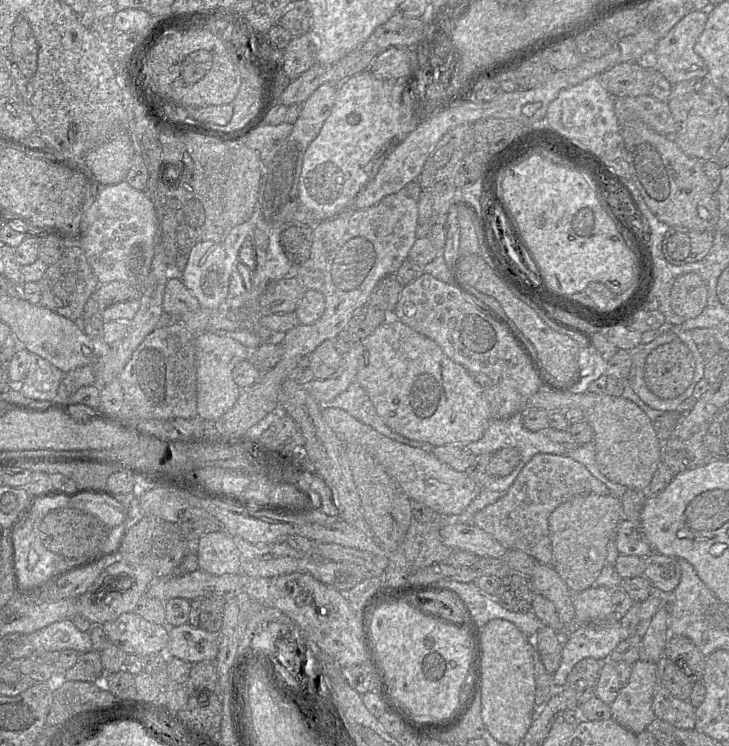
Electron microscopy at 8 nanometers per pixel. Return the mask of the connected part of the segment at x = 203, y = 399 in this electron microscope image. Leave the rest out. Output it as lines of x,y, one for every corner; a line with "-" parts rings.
202,332
196,339
198,416
216,421
237,402
240,389
233,379
233,369
240,361
249,359
250,349
225,334

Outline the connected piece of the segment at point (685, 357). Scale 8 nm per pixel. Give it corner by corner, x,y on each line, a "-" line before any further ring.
680,340
665,343
646,358
644,381
647,388
661,399
674,399
688,389
694,376
695,360
690,349

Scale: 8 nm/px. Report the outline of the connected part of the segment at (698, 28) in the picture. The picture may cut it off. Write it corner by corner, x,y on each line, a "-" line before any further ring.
708,9
692,10
661,38
652,53
652,68
658,70
672,85
690,79
707,78
708,68
704,60
694,51
694,45
703,32
708,18

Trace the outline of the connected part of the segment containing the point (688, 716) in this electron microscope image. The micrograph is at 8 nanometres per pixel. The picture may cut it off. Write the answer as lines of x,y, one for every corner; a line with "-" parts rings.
661,681
655,687
653,710
656,718
664,720
678,729
695,729
696,708
689,700
675,698

